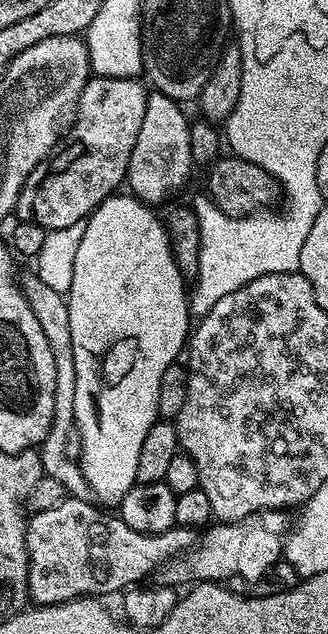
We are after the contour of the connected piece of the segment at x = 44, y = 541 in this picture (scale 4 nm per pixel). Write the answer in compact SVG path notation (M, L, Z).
M70 498L49 510L34 513L27 522L27 561L29 562L29 596L32 601L44 604L63 604L66 600L103 598L106 592L118 593L128 586L140 583L142 576L154 573L168 560L188 552L197 543L194 528L176 526L167 532L148 534L138 532L121 518L110 524L107 516L94 503L86 504Z

